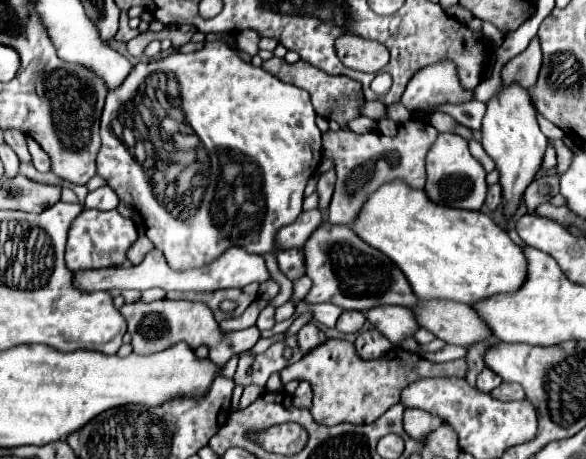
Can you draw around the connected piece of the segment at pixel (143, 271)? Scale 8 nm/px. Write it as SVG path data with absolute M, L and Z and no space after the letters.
M229 247L227 251L223 251L217 259L213 259L211 263L197 267L197 269L187 269L187 271L175 271L169 267L165 255L159 249L153 249L145 255L145 259L139 265L131 265L127 269L97 269L97 271L81 271L75 273L75 285L83 291L113 291L113 289L137 289L137 291L145 291L145 289L153 289L159 287L163 291L217 291L217 289L229 289L229 287L245 287L253 281L263 283L269 279L269 271L265 267L265 261L261 255L253 255L253 253L245 253L245 249L241 247Z

